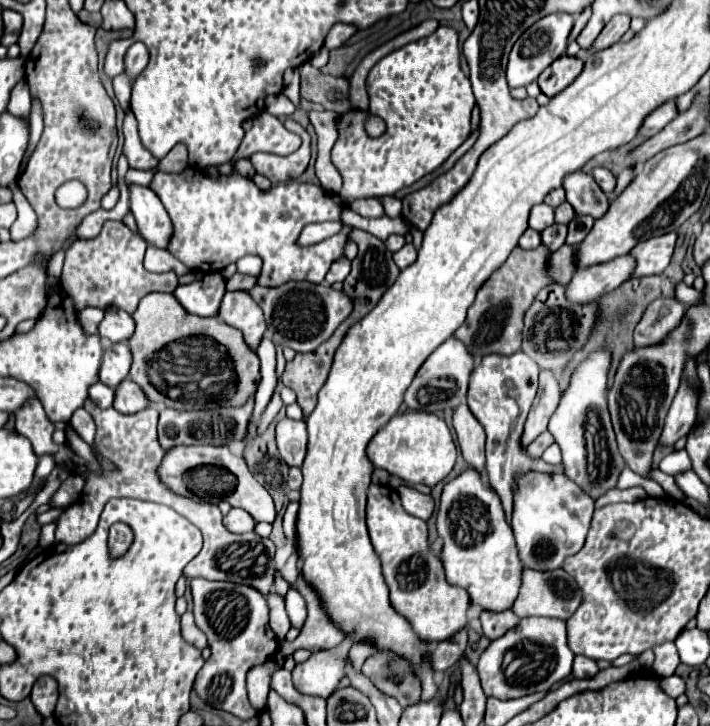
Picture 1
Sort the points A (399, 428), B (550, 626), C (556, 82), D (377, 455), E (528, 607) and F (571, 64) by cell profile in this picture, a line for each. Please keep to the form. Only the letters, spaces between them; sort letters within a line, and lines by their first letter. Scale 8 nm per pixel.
A D
B
C F
E

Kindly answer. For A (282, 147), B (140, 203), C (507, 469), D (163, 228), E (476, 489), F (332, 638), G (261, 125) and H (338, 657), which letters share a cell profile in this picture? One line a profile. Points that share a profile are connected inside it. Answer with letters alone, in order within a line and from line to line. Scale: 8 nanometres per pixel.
A G
B D
C
E
F
H

